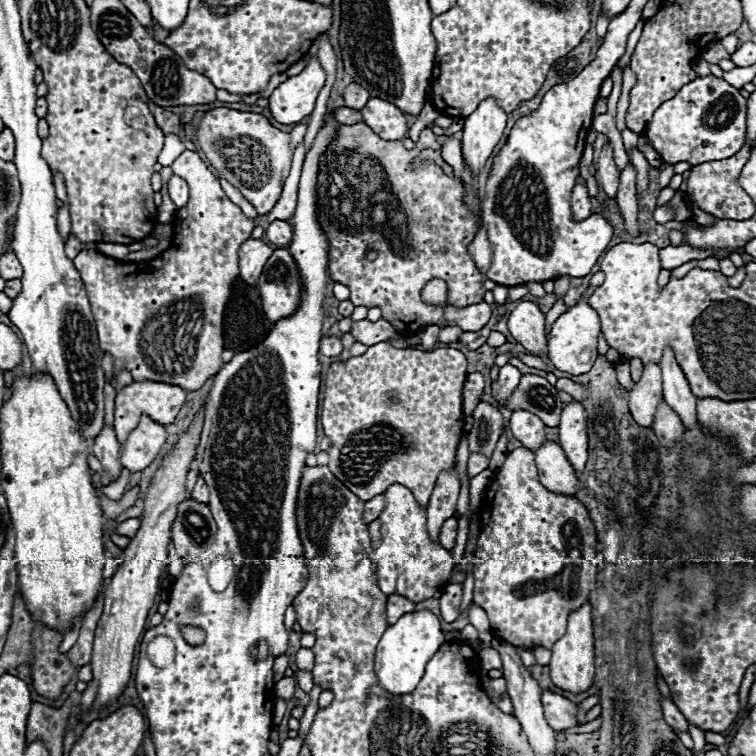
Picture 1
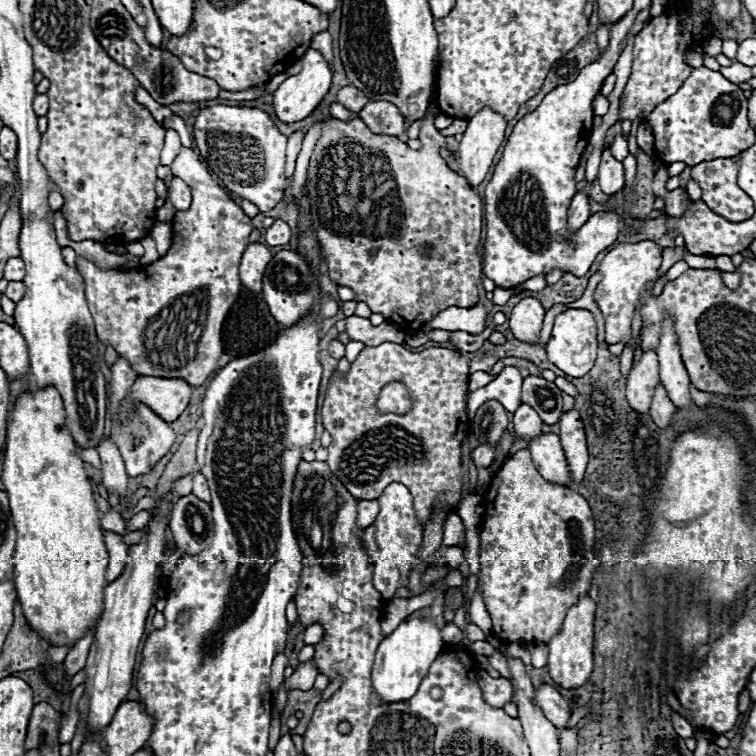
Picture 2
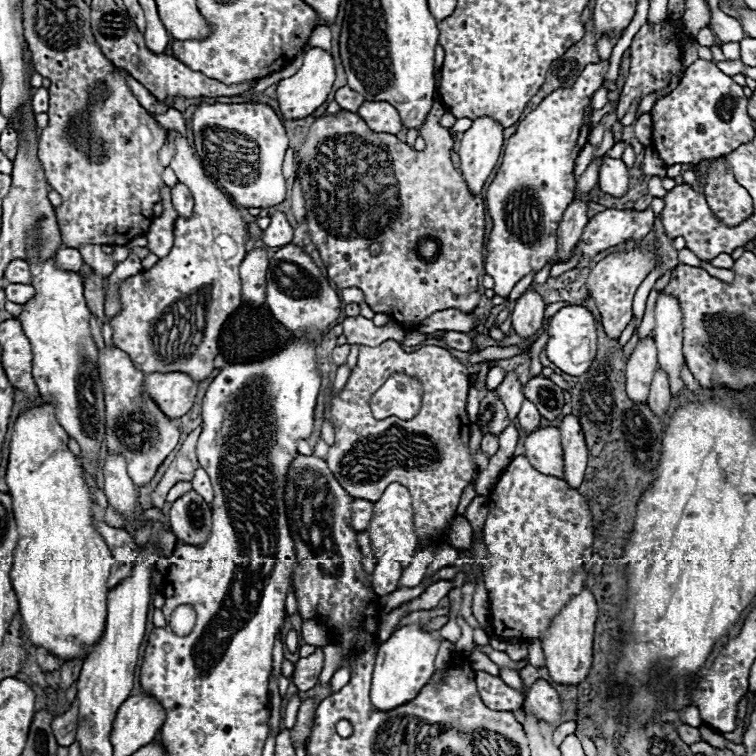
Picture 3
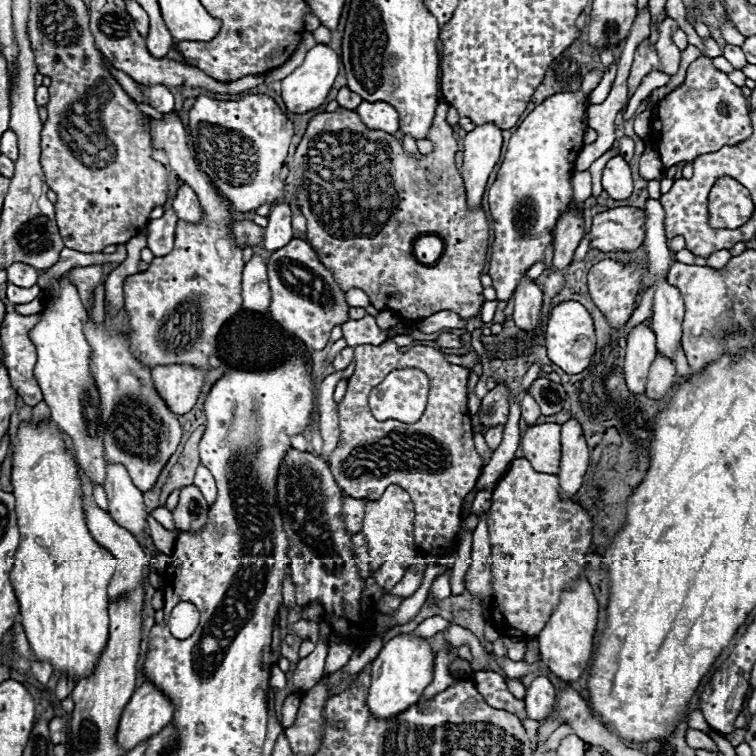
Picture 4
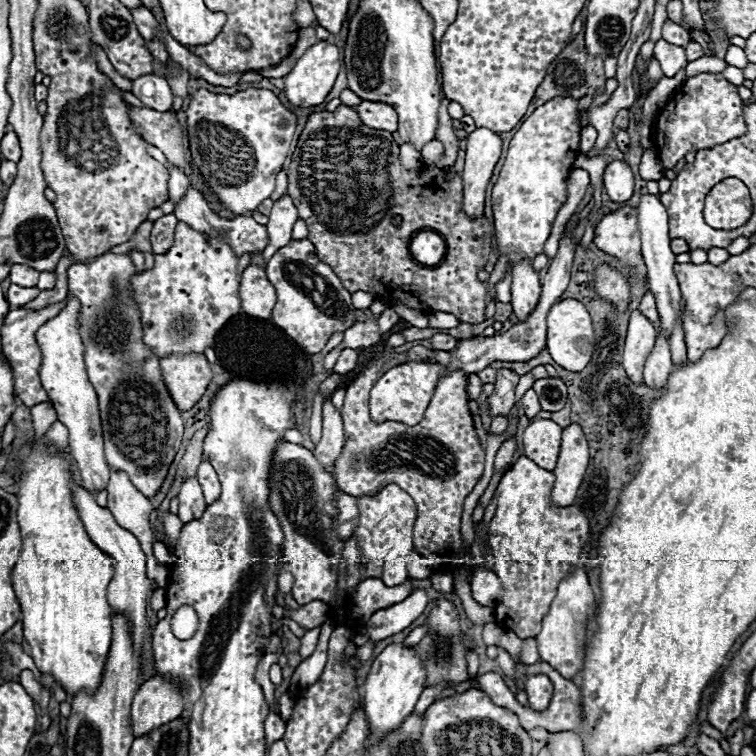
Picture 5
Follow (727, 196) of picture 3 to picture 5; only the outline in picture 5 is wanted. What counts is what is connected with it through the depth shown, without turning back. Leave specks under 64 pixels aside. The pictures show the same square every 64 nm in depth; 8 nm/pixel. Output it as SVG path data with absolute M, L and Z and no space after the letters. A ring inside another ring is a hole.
M734 178L716 184L706 196L706 224L718 230L734 230L752 216L752 200L748 188Z

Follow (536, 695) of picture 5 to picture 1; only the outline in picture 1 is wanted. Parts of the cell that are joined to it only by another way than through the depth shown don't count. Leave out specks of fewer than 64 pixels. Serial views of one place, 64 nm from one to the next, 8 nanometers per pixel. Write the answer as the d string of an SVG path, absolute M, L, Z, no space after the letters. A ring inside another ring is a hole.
M550 690L542 692L542 704L544 704L544 716L556 732L562 732L562 730L566 732L570 728L578 728L584 724L586 712L582 712L578 704L570 702L560 694L554 694Z

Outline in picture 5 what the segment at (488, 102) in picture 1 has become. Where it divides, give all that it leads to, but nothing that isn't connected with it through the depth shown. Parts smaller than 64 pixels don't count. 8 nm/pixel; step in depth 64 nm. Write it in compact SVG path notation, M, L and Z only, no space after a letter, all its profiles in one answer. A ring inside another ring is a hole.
M476 128L466 136L464 178L464 212L468 216L484 214L484 196L496 162L502 152L502 138L488 128Z

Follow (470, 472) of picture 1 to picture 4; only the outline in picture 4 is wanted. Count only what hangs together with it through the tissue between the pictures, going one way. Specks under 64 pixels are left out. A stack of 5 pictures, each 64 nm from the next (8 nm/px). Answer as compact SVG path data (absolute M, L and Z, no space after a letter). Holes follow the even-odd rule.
M490 428L486 434L484 434L484 440L486 440L486 446L494 452L502 440L502 430L504 428Z

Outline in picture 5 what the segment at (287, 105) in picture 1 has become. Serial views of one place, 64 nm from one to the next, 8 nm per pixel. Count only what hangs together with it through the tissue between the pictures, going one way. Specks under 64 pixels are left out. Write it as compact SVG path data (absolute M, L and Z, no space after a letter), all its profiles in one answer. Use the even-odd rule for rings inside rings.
M330 42L306 50L290 74L284 76L284 94L292 106L310 108L326 100L340 70L340 52Z

